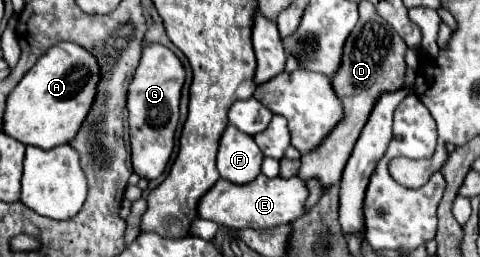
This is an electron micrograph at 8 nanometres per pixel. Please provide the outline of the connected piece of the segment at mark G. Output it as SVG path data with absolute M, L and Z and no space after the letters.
M147 44L135 80L129 86L127 110L129 110L129 130L131 130L131 160L133 170L141 178L159 178L173 154L175 128L179 122L179 100L185 84L185 68L181 60L163 44Z

